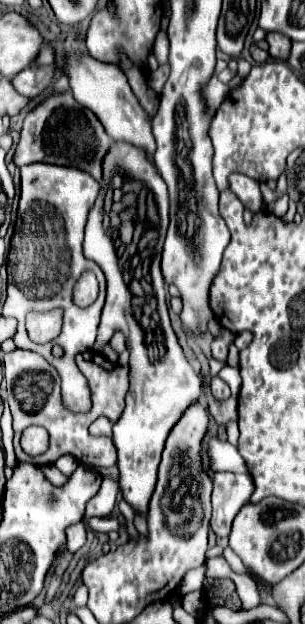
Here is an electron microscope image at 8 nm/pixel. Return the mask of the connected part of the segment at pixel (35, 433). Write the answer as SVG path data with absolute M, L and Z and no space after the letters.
M30 426L21 436L20 444L24 452L30 456L37 456L48 449L49 434L43 427Z

